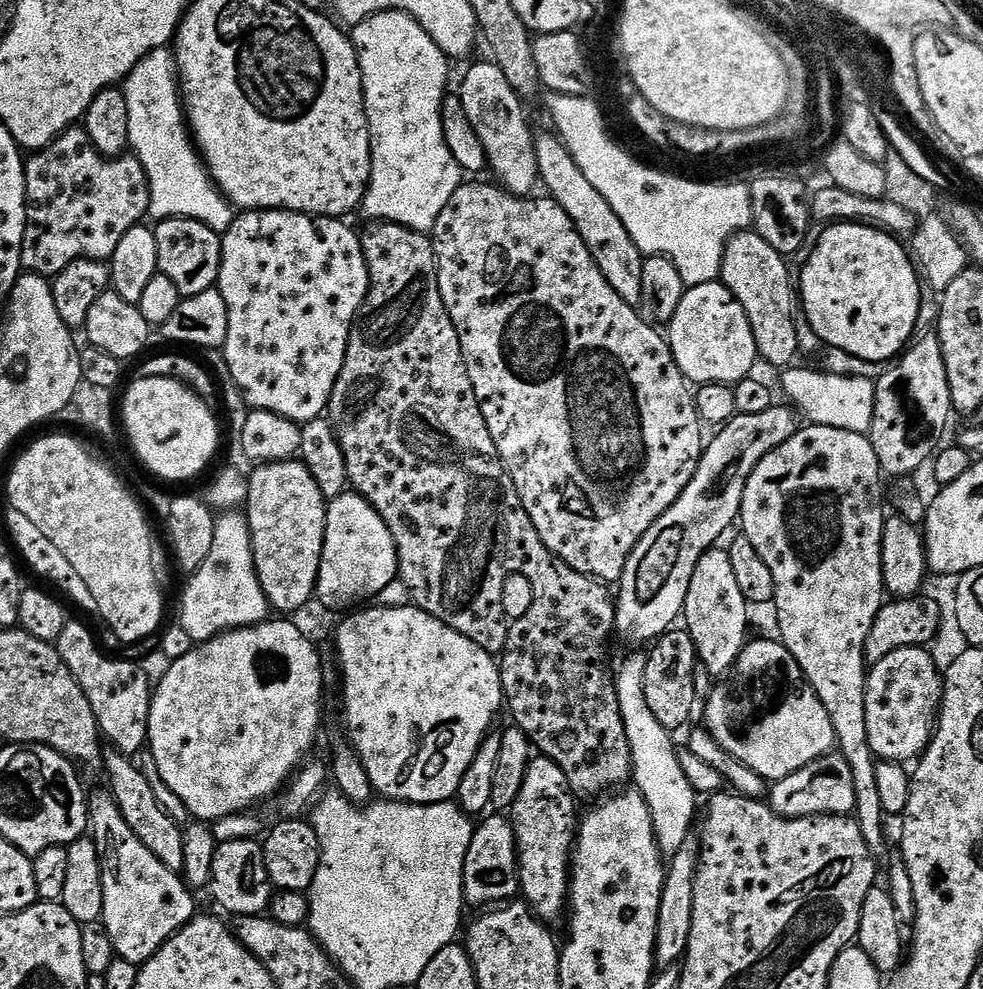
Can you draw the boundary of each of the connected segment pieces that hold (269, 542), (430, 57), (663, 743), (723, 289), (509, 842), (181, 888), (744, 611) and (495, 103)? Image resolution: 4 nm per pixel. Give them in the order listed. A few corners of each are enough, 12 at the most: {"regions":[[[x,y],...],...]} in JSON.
{"regions":[[[304,463],[252,468],[246,515],[276,614],[316,595],[328,504]],[[405,12],[351,29],[372,143],[362,212],[431,233],[462,183],[450,58]],[[648,657],[615,673],[635,791],[671,858],[690,838],[697,792],[673,733],[646,702]],[[719,280],[685,291],[666,326],[693,385],[758,364],[746,310]],[[485,815],[464,867],[465,901],[492,906],[519,892],[512,821]],[[88,796],[102,923],[145,964],[197,915],[193,889]],[[727,551],[694,566],[682,624],[713,678],[736,668],[750,605]],[[494,63],[458,95],[495,179],[513,196],[538,184],[525,101]]]}

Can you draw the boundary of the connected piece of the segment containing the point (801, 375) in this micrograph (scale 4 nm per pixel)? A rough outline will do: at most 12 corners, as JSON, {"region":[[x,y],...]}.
{"region":[[792,366],[784,392],[816,426],[867,434],[876,385]]}

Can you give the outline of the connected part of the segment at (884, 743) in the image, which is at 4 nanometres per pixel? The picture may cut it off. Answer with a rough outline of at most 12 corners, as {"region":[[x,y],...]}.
{"region":[[927,647],[871,665],[866,738],[877,761],[932,743],[942,672]]}

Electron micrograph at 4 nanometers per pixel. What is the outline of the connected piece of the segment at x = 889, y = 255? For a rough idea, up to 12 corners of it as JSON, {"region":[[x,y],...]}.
{"region":[[825,227],[800,276],[803,319],[875,364],[917,335],[909,249]]}

